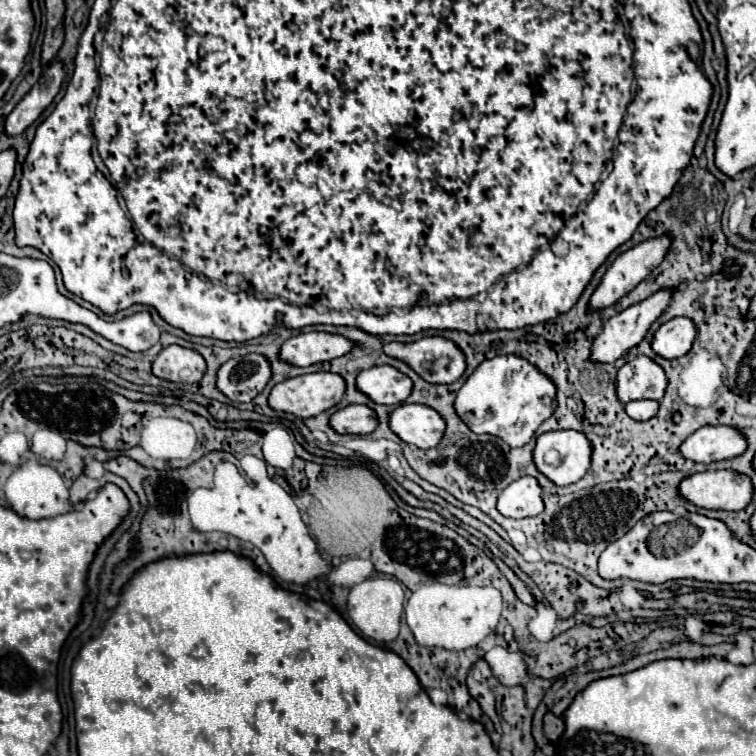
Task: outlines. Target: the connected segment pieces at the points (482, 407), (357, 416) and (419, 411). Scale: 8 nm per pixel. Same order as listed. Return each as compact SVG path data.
M512 354L496 356L484 360L468 376L456 394L454 410L474 434L492 434L502 438L508 446L524 446L534 436L536 428L556 410L556 388L528 360Z
M346 406L330 416L330 428L338 434L370 434L376 428L376 414L368 406Z
M400 404L388 420L390 430L416 448L434 448L444 434L444 420L440 414L424 404Z

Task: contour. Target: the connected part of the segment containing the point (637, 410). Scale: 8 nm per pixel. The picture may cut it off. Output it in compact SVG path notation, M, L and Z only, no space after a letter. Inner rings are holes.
M636 400L626 404L626 414L634 420L650 420L658 412L656 400Z

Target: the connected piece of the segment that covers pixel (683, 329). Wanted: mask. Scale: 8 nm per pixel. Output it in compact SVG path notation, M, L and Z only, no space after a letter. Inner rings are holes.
M672 318L656 330L650 346L658 356L672 360L672 358L684 356L692 348L694 336L696 336L696 330L692 320Z

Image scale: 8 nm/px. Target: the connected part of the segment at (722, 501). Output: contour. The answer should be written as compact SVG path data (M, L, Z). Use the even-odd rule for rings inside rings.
M706 470L684 478L678 494L698 508L742 510L752 500L752 484L734 470Z

